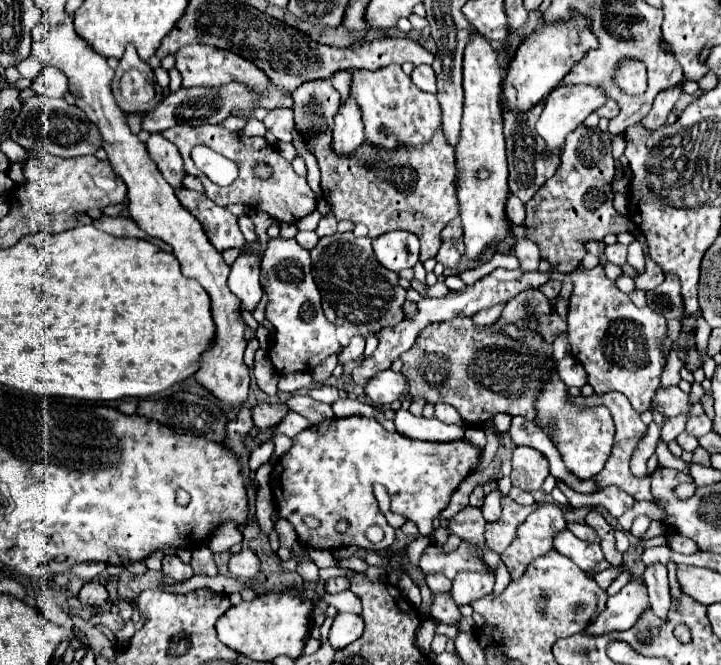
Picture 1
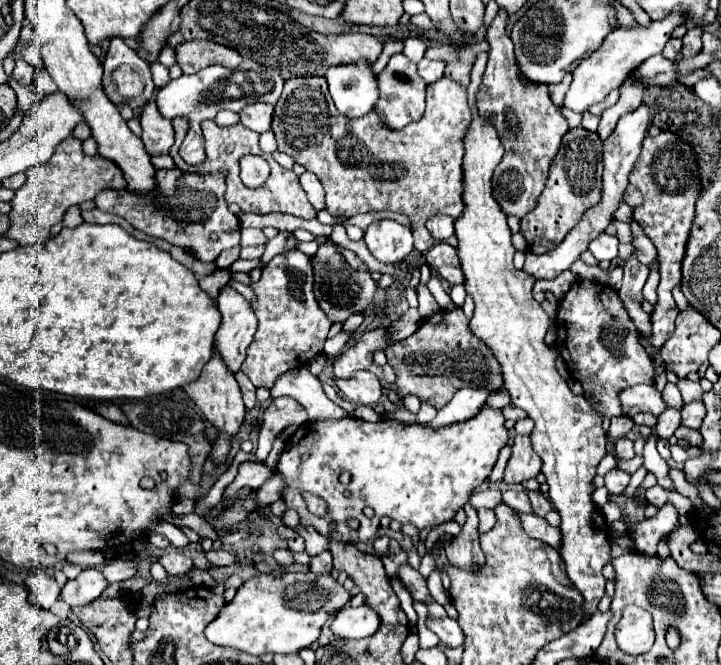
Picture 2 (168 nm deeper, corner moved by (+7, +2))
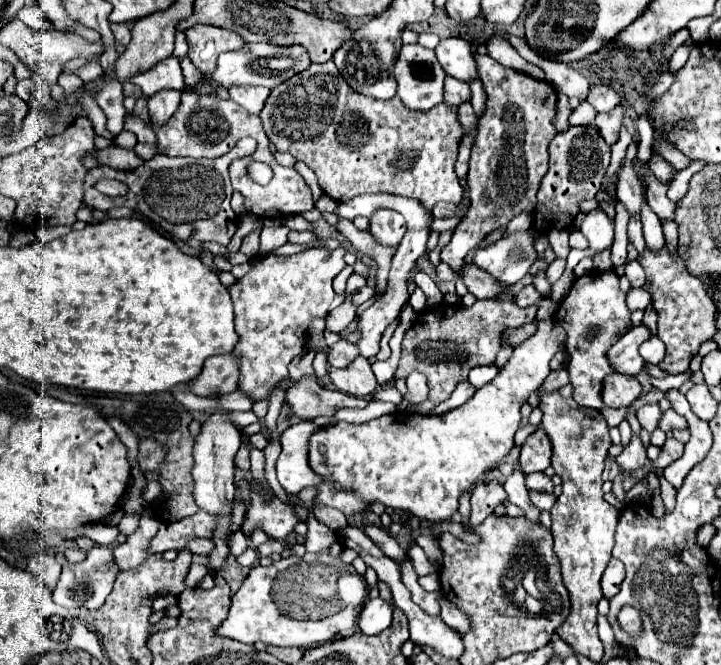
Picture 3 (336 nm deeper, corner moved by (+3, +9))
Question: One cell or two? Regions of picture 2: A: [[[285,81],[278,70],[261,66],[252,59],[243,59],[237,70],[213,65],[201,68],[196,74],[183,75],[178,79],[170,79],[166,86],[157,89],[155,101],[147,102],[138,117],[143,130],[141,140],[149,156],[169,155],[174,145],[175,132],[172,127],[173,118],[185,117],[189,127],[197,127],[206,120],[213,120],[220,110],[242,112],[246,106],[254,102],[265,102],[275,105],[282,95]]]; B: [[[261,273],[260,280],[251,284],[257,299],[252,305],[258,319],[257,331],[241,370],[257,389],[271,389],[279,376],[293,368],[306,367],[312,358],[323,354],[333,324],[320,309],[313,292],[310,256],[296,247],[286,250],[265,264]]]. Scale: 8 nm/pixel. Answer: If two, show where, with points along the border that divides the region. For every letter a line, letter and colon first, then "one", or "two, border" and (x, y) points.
A: two, border (155, 100), (157, 111), (170, 121)
B: one

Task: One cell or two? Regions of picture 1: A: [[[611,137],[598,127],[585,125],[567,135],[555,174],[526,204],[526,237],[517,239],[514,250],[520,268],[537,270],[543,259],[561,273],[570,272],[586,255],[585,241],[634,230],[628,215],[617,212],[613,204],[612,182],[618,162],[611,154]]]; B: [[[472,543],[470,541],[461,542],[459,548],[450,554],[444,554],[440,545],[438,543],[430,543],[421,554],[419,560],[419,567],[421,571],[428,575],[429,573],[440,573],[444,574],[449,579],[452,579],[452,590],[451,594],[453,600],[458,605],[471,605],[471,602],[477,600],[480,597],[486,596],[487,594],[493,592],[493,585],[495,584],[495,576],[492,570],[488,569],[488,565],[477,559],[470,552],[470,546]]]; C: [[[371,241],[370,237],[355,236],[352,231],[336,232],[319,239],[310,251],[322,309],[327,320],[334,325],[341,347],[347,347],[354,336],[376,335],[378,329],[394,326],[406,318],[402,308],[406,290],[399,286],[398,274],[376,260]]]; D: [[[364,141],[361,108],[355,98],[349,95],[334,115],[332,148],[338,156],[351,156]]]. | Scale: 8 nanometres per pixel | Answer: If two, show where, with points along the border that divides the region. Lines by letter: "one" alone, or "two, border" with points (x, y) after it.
A: two, border (526, 236), (539, 249), (539, 255), (542, 258)
B: two, border (488, 570), (461, 570), (452, 579)
C: one
D: one

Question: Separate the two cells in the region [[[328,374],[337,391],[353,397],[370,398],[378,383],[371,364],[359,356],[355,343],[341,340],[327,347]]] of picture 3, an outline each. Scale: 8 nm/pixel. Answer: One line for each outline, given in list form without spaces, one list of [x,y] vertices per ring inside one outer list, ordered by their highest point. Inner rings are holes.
[[[341,340],[327,347],[327,365],[331,368],[349,366],[349,363],[357,357],[359,357],[359,349],[355,343]]]
[[[357,357],[349,366],[343,368],[329,368],[329,378],[337,391],[353,397],[370,398],[378,383],[372,372],[371,364],[365,357]]]

